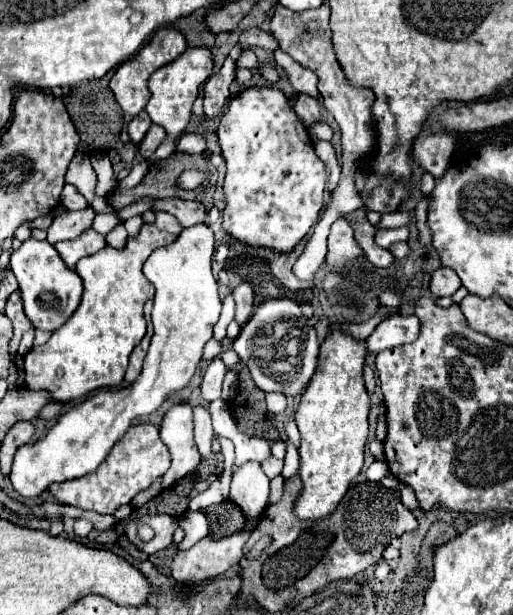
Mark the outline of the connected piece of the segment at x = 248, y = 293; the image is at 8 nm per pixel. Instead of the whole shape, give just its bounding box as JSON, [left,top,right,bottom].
[234,283,254,327]

